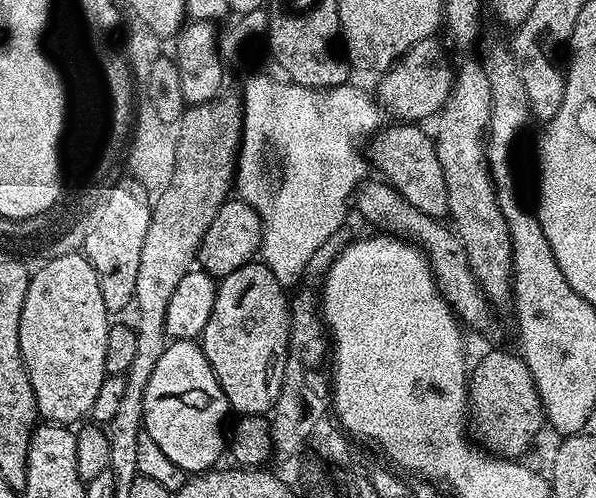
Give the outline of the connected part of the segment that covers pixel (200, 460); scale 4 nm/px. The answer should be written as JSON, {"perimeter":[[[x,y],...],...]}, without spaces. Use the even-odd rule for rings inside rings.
{"perimeter":[[[172,340],[168,349],[158,358],[150,382],[146,382],[144,391],[144,426],[143,431],[158,447],[166,453],[166,458],[174,462],[182,471],[189,474],[207,472],[221,463],[220,455],[226,452],[226,424],[224,419],[230,416],[228,399],[206,358],[203,347],[194,340]]]}

